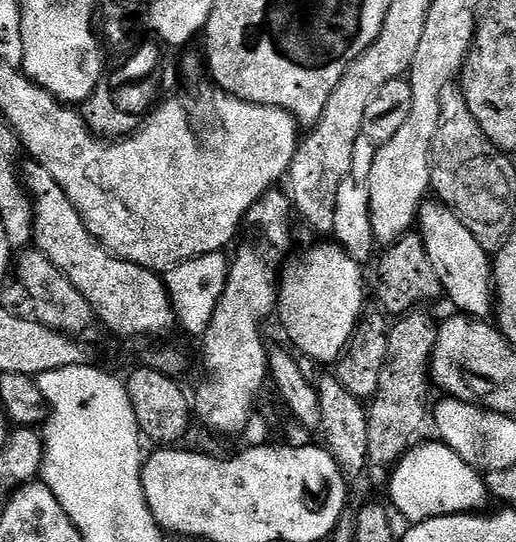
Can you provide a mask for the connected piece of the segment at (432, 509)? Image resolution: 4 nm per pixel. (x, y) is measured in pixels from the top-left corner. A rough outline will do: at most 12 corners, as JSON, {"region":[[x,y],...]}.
{"region":[[439,441],[410,446],[386,492],[408,518],[479,512],[485,476]]}

